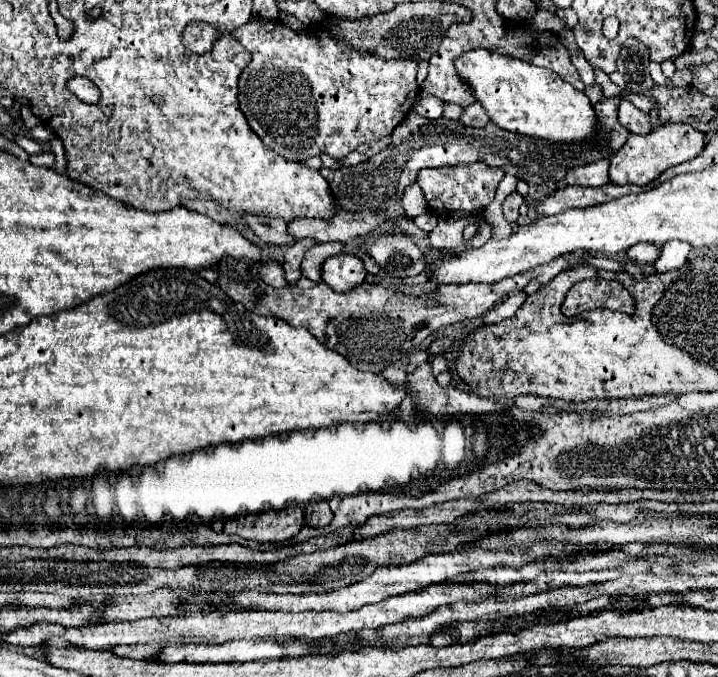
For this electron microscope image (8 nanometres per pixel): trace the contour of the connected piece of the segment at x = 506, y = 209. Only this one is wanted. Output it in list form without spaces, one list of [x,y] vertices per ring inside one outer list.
[[[511,193],[511,195],[505,199],[505,203],[503,203],[503,215],[505,215],[505,219],[509,219],[509,221],[513,223],[513,219],[519,217],[519,207],[521,207],[523,201],[525,201],[525,199],[523,199],[519,193]]]

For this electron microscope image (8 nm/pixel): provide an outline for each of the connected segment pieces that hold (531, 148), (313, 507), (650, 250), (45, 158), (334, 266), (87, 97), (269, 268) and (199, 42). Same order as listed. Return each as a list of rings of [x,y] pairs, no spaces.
[[[611,97],[595,105],[599,123],[603,123],[603,129],[607,131],[607,141],[581,141],[581,143],[553,143],[545,139],[535,139],[505,129],[497,129],[495,123],[489,123],[483,129],[473,129],[473,127],[463,127],[459,121],[451,121],[445,117],[429,121],[411,113],[401,125],[397,125],[397,129],[393,131],[393,143],[385,151],[373,155],[371,159],[355,167],[341,167],[337,171],[323,167],[321,175],[325,175],[335,201],[345,211],[389,209],[393,203],[397,203],[403,197],[405,187],[415,181],[415,175],[423,167],[443,167],[443,165],[483,161],[491,167],[501,167],[505,173],[511,173],[527,181],[529,185],[549,185],[549,181],[551,183],[561,181],[565,177],[565,171],[573,167],[589,165],[599,159],[611,159],[625,145],[629,131],[621,127],[621,123],[617,121],[617,113],[615,113],[617,105],[619,105],[619,97]]]
[[[319,501],[319,503],[307,503],[305,505],[305,519],[309,527],[325,527],[331,523],[331,509],[327,505],[327,501]]]
[[[637,243],[629,249],[629,259],[641,265],[653,265],[659,257],[659,249],[651,243]]]
[[[45,147],[45,151],[43,151],[43,153],[39,153],[39,155],[29,155],[29,161],[31,161],[33,165],[53,167],[53,163],[55,163],[55,155],[51,153],[51,149],[49,149],[49,147]]]
[[[343,253],[337,257],[329,257],[323,263],[323,281],[339,293],[345,293],[353,287],[359,287],[367,277],[365,265],[359,257]]]
[[[73,77],[73,79],[69,79],[67,87],[69,87],[69,91],[73,95],[77,95],[85,103],[97,103],[97,99],[99,99],[97,87],[89,79],[85,79],[85,77]]]
[[[275,261],[271,263],[259,263],[259,277],[273,289],[279,289],[279,287],[285,287],[287,281],[285,281],[285,273],[283,273],[283,267]]]
[[[191,23],[185,31],[183,31],[183,43],[189,51],[198,55],[211,51],[213,44],[219,39],[219,31],[217,27],[209,25],[209,23]]]

